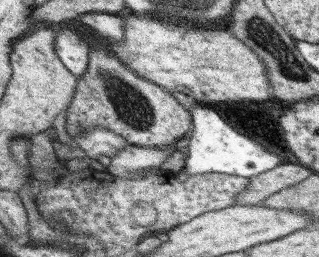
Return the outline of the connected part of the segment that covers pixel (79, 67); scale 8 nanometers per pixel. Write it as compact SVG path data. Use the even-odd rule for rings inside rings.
M58 29L54 39L54 51L76 77L88 73L90 45L78 29Z

